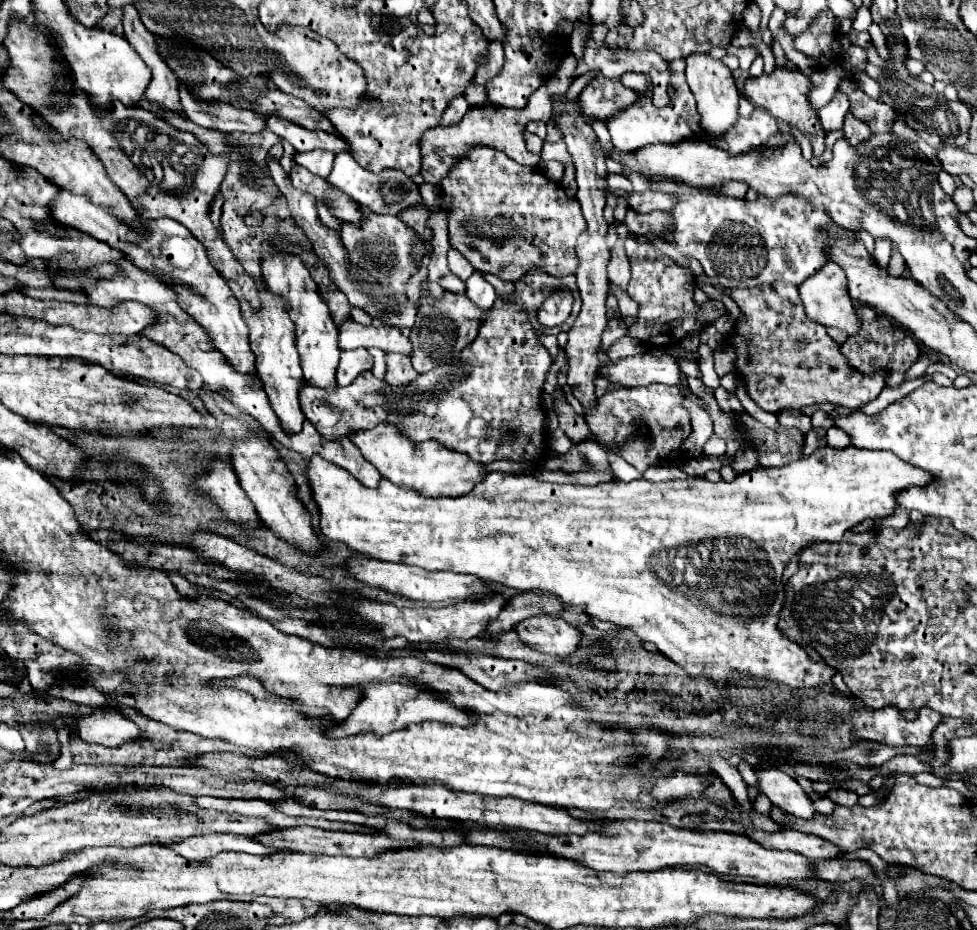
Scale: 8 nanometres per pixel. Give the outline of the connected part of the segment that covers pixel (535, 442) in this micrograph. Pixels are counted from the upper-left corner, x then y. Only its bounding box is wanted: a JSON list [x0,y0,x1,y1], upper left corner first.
[300,267,582,463]

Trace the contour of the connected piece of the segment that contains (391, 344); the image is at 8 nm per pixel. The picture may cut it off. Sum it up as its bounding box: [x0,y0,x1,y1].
[340,321,412,355]

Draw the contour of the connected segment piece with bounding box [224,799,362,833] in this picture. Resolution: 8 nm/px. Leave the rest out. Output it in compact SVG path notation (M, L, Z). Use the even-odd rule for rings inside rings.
M228 799L228 801L224 801L224 811L236 811L236 813L244 813L244 815L266 817L268 821L272 821L279 828L307 825L332 831L362 833L362 827L356 827L351 823L312 819L312 817L284 817L284 813L277 810L274 805L260 801L260 799Z

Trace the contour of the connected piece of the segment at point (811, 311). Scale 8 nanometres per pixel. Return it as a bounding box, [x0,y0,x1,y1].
[800,263,860,335]

